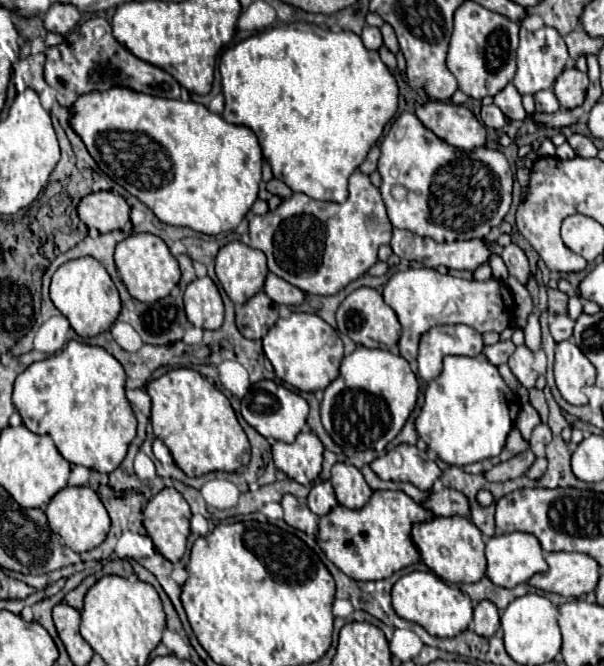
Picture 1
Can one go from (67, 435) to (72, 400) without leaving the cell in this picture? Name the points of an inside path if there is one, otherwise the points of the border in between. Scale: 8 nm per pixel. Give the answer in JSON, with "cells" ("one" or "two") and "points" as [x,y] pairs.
{"cells":"one","points":[[68,417]]}

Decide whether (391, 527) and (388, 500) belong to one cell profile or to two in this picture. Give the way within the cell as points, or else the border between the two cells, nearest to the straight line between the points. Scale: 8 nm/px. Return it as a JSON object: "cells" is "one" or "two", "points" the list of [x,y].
{"cells":"one","points":[[389,527]]}

